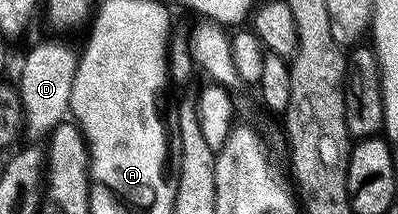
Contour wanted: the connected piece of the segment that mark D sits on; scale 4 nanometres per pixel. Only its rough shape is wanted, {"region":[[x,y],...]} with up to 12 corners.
{"region":[[44,42],[18,91],[26,134],[47,139],[69,117],[79,59]]}

